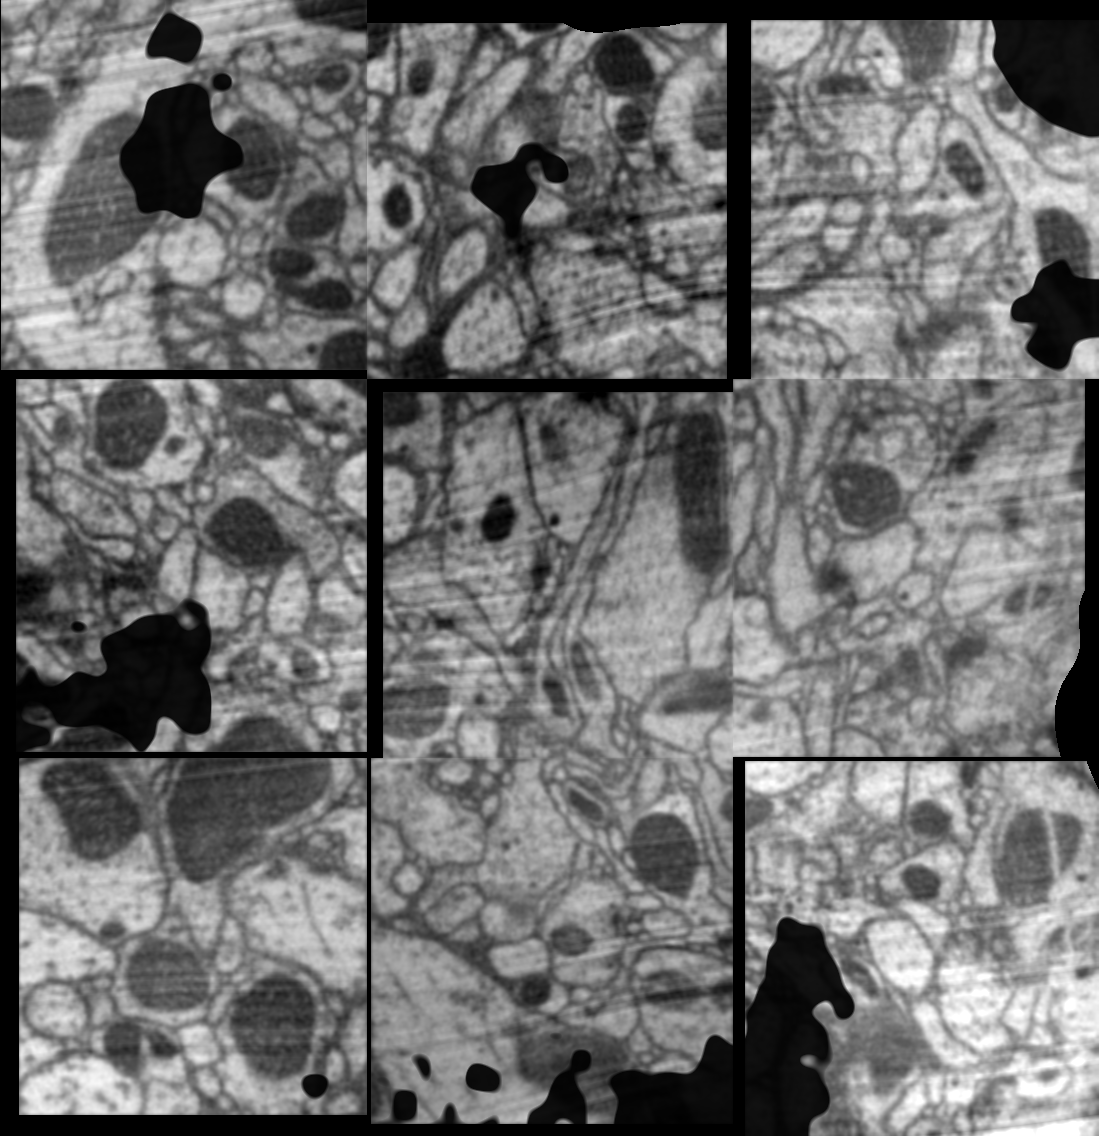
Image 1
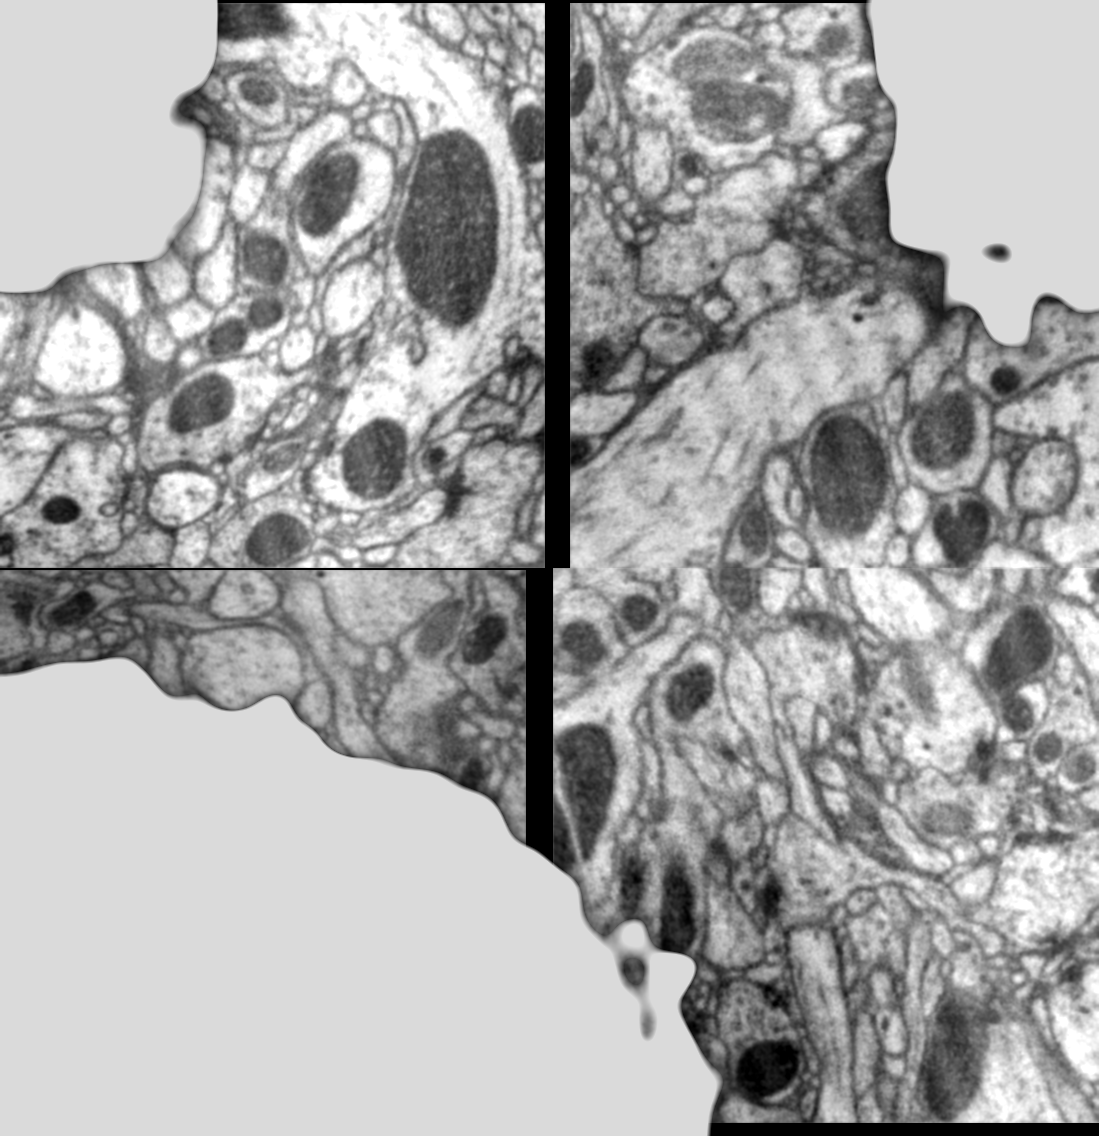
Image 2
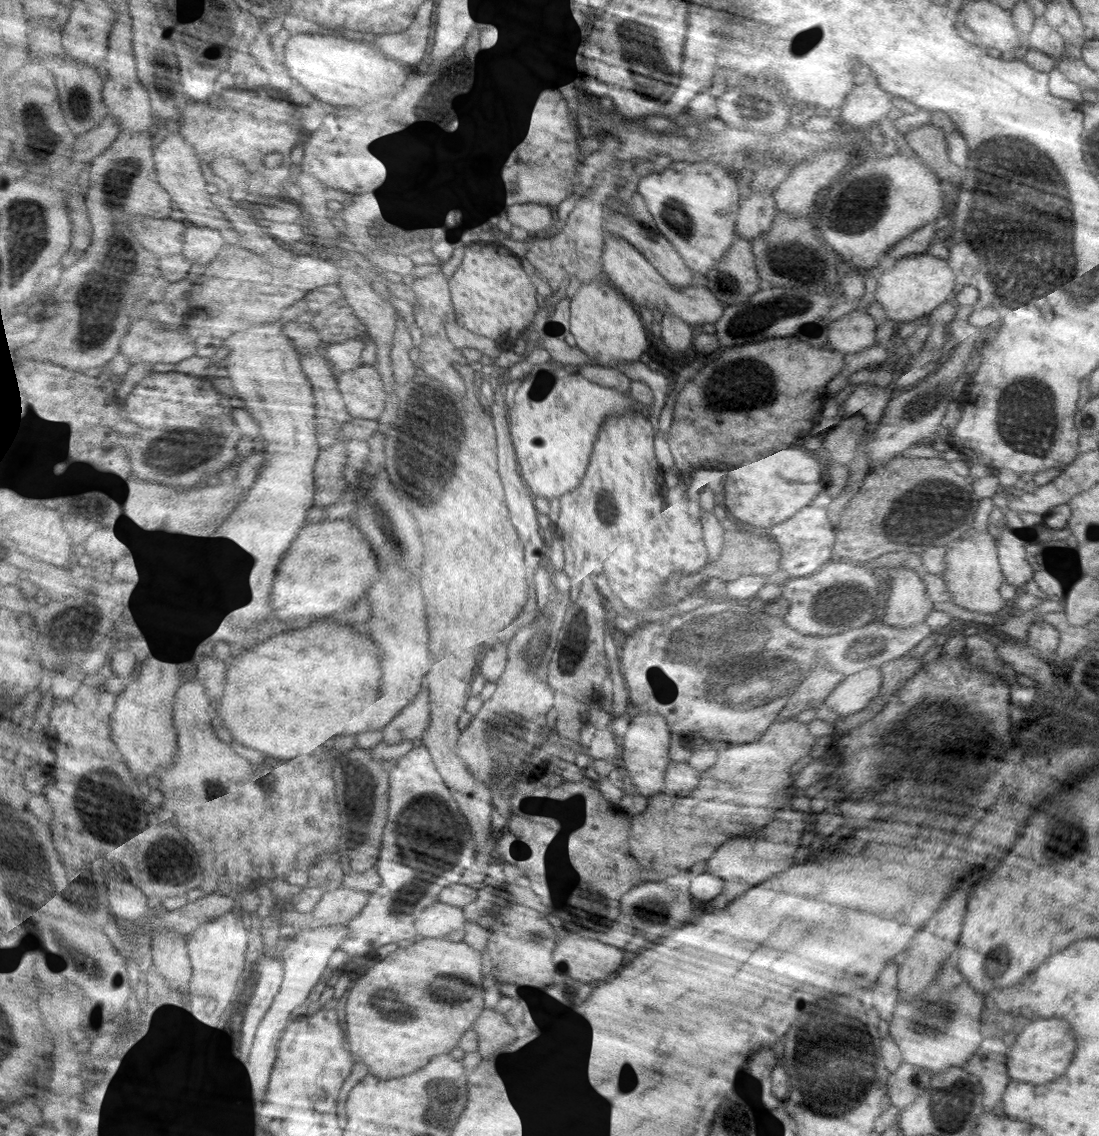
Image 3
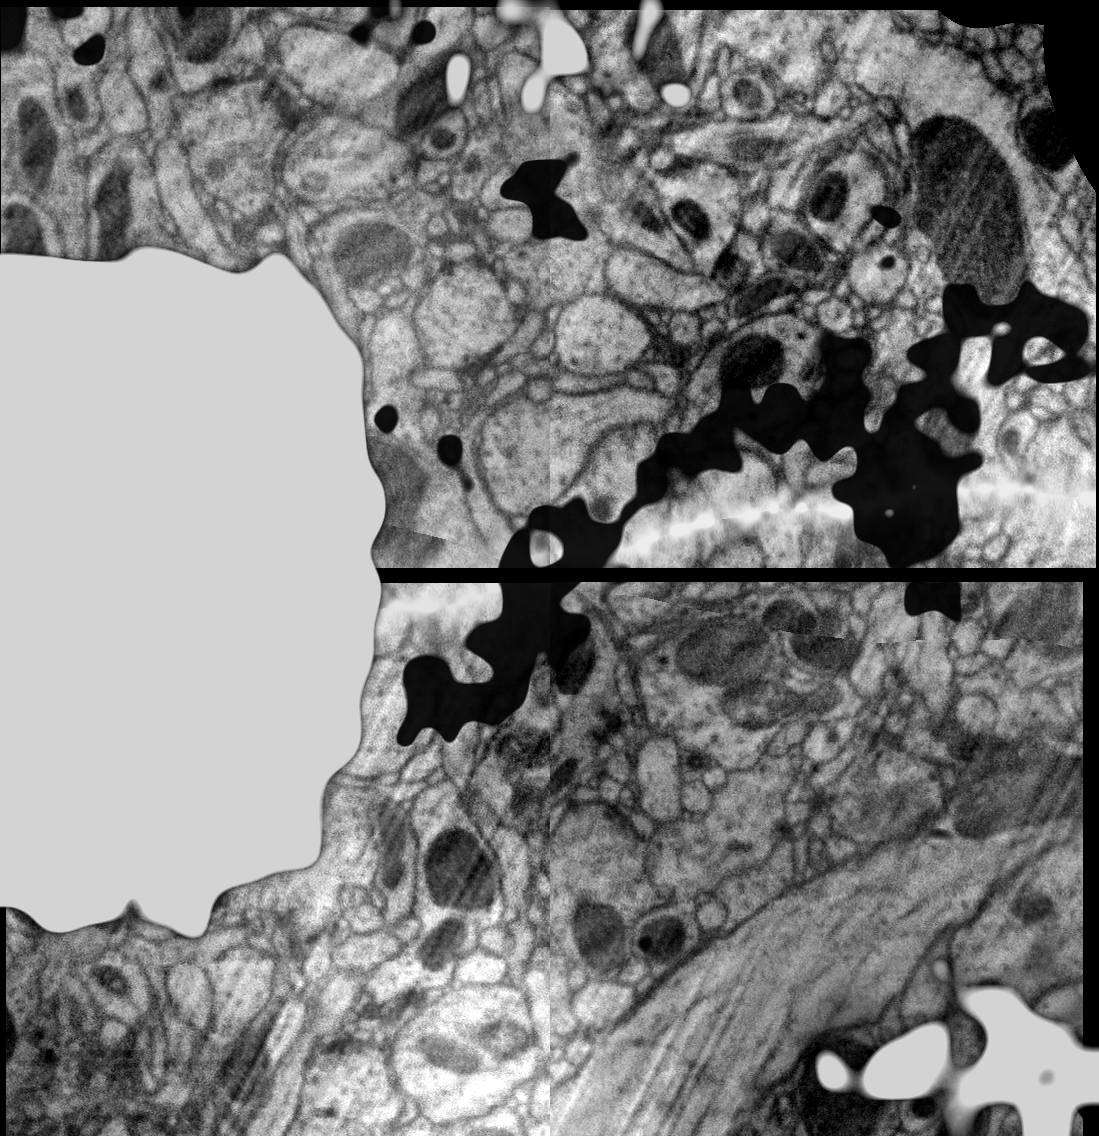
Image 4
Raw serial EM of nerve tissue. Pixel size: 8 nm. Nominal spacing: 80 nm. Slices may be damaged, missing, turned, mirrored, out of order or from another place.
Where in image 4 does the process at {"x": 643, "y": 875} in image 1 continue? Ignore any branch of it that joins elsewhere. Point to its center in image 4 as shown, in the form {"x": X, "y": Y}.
{"x": 459, "y": 897}

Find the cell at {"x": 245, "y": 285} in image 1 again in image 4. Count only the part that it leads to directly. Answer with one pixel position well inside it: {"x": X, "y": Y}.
{"x": 835, "y": 315}

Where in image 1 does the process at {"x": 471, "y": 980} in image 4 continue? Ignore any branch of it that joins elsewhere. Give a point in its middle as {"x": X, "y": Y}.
{"x": 664, "y": 923}

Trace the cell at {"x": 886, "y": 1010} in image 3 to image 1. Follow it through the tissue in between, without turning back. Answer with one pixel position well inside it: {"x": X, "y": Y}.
{"x": 228, "y": 959}

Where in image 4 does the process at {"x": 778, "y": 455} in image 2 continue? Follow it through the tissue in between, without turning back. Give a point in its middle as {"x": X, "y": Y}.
{"x": 769, "y": 1129}

